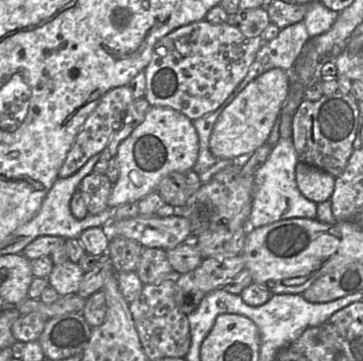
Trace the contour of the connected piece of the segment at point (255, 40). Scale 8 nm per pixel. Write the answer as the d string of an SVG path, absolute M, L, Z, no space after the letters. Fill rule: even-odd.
M201 20L177 28L162 37L155 45L147 65L145 98L150 106L169 107L196 120L218 109L244 79L263 44L261 36L246 37L238 28L225 24L211 24Z

